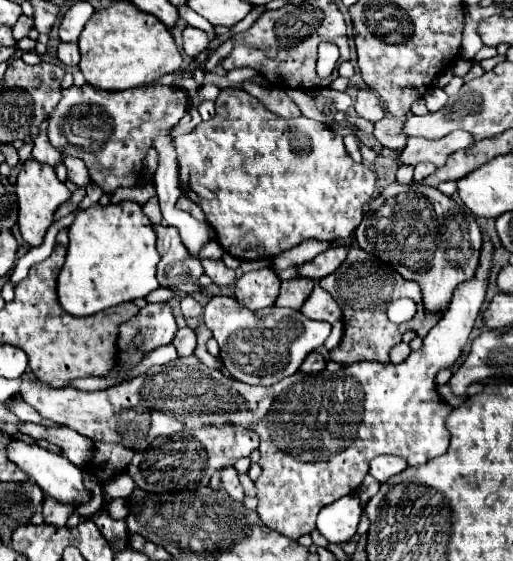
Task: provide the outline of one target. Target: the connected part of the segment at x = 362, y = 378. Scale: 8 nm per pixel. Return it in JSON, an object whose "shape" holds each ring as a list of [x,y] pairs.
{"shape":[[[483,236],[483,250],[479,268],[467,284],[455,290],[453,302],[445,316],[429,330],[423,338],[423,346],[417,352],[411,352],[409,358],[401,364],[379,364],[379,362],[359,362],[351,366],[343,366],[339,372],[323,370],[319,374],[303,374],[297,372],[275,386],[249,386],[235,378],[221,374],[219,370],[207,372],[205,366],[197,362],[197,358],[177,358],[163,366],[151,366],[145,374],[139,374],[131,380],[125,380],[117,386],[99,392],[81,392],[75,388],[51,388],[45,382],[39,382],[33,372],[23,374],[23,384],[19,394],[27,404],[31,404],[43,418],[49,418],[57,424],[69,426],[79,434],[95,440],[95,442],[113,442],[135,452],[145,450],[157,436],[171,436],[185,428],[203,428],[215,426],[221,428],[225,424],[237,424],[241,428],[253,428],[253,432],[261,438],[261,476],[257,478],[257,514],[261,522],[281,532],[283,536],[297,540],[303,534],[309,534],[315,528],[315,518],[319,510],[335,502],[341,496],[353,494],[367,470],[369,462],[381,454],[403,456],[407,466],[421,466],[427,460],[441,456],[449,446],[449,430],[445,426],[445,418],[451,412],[451,406],[439,398],[435,374],[441,368],[449,368],[457,362],[463,352],[463,346],[469,340],[475,318],[485,300],[487,278],[491,270],[491,254],[493,246]]]}

